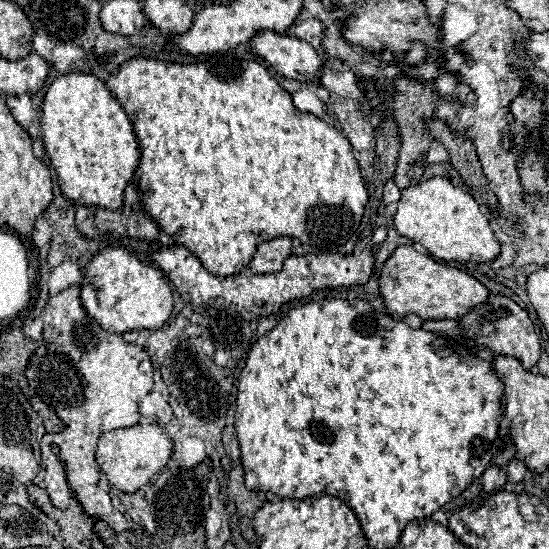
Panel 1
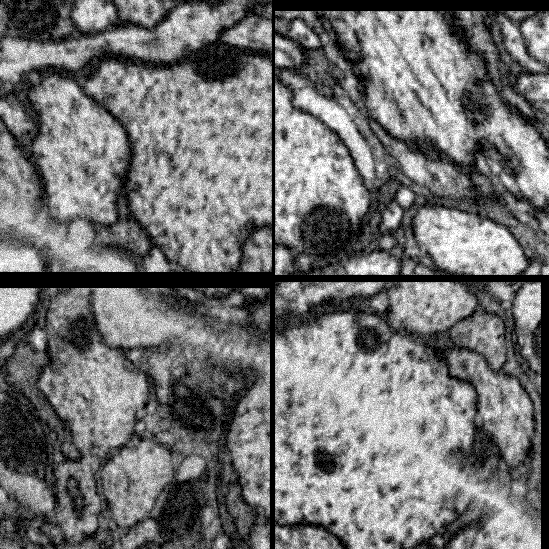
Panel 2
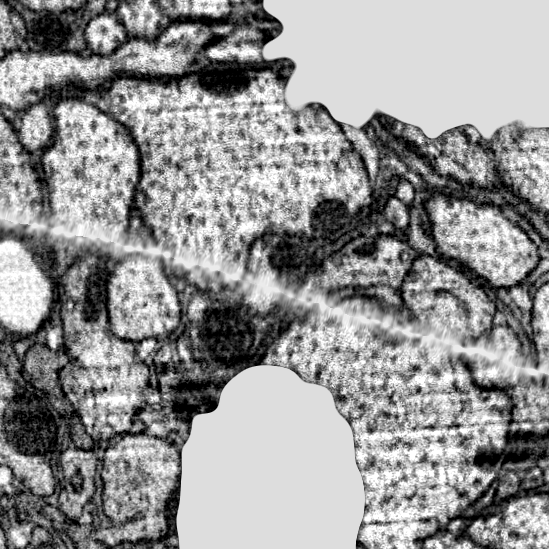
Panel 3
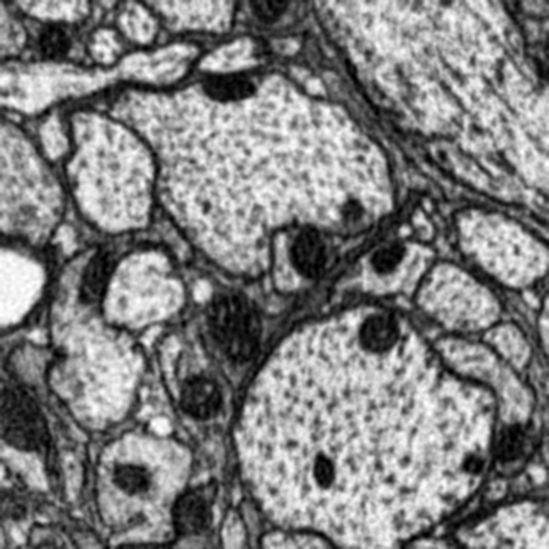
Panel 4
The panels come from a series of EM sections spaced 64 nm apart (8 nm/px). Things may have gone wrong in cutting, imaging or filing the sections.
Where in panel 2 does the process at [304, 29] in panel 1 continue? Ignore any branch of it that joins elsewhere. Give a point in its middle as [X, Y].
[298, 30]

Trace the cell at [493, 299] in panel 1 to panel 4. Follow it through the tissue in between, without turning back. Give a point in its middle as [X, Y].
[509, 341]

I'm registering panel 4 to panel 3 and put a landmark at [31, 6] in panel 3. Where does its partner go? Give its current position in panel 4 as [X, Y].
[32, 11]

